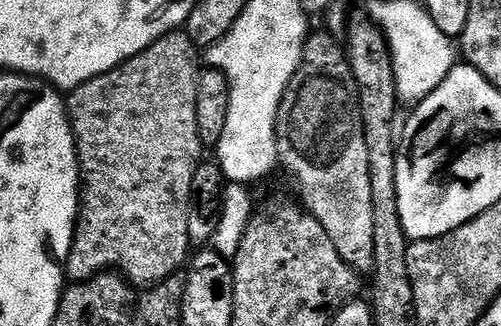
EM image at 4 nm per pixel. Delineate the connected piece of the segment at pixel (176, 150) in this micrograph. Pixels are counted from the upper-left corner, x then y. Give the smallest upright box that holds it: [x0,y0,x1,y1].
[66,31,206,287]

